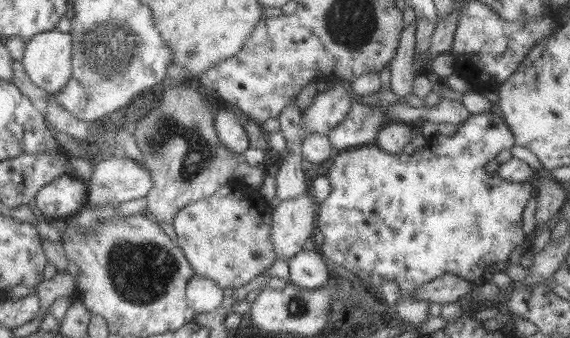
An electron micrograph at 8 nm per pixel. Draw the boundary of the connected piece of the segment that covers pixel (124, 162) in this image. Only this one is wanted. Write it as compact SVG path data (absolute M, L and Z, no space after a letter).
M105 157L99 158L95 164L91 178L86 181L86 207L105 205L105 201L116 200L120 204L132 199L147 197L153 188L154 180L151 171L142 162L128 157Z

